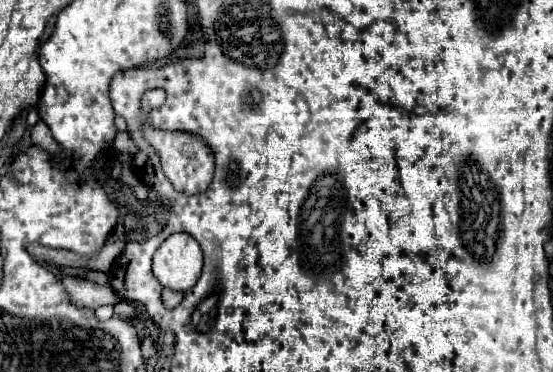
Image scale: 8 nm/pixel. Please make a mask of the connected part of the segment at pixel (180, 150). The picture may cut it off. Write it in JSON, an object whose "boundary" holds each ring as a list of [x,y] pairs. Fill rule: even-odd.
{"boundary":[[[142,123],[142,133],[146,141],[156,149],[160,161],[162,161],[162,171],[170,179],[176,191],[182,191],[186,195],[196,195],[208,189],[212,177],[214,177],[214,153],[210,145],[206,145],[204,139],[200,139],[194,133],[188,131],[164,131],[156,129],[150,123]]]}

